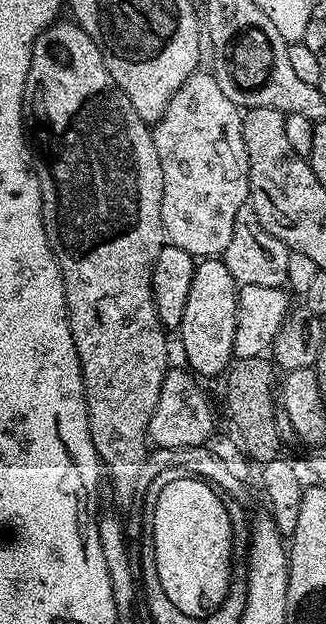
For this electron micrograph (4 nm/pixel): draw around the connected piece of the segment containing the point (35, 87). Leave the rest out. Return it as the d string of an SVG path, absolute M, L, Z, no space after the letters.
M61 18L50 24L33 43L31 66L25 79L23 123L32 156L33 170L37 173L37 181L41 187L45 233L49 239L49 248L52 250L53 257L57 260L59 270L63 274L69 325L75 342L75 350L79 354L79 362L81 363L81 377L85 387L85 405L89 411L91 442L97 451L98 461L103 465L107 484L109 480L110 486L113 487L114 498L121 504L129 504L133 500L133 495L135 495L135 500L139 492L137 479L140 478L141 471L145 468L145 444L147 445L149 440L151 414L159 400L159 390L165 373L171 364L169 361L169 344L165 341L167 330L161 325L157 317L157 311L153 305L153 288L149 284L155 258L159 258L159 250L165 247L167 243L163 218L161 217L163 210L163 166L159 162L159 150L155 150L150 125L146 124L143 118L139 118L139 114L135 114L135 106L131 106L127 94L123 94L123 90L119 90L119 82L115 82L115 78L111 78L111 70L107 70L107 62L103 62L103 54L99 50L99 46L95 46L91 34L87 34L87 30L83 30L80 24L69 18Z

